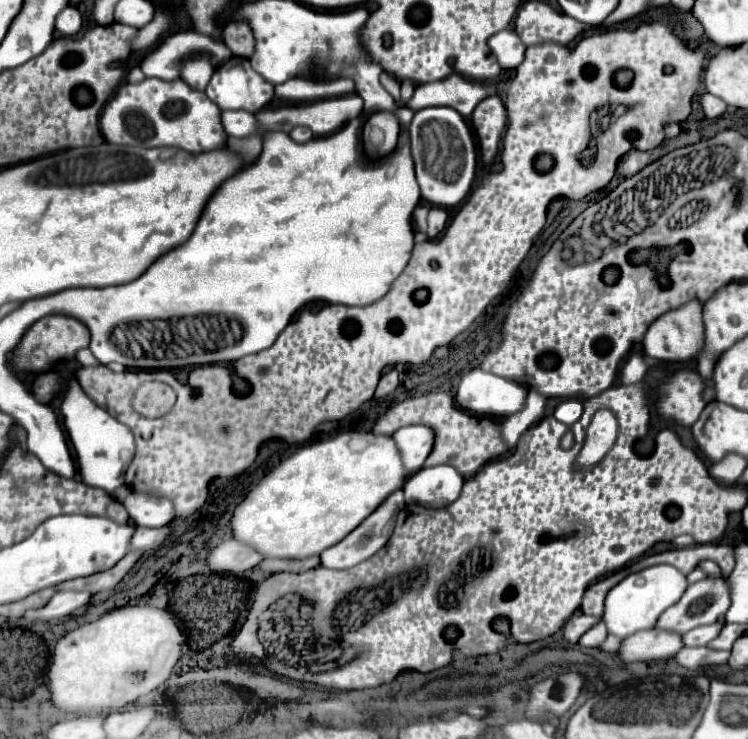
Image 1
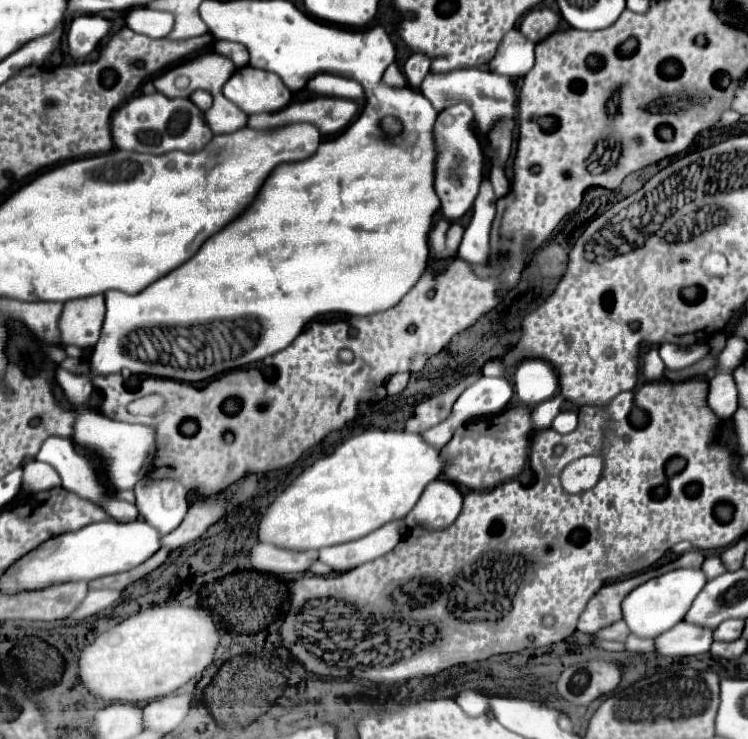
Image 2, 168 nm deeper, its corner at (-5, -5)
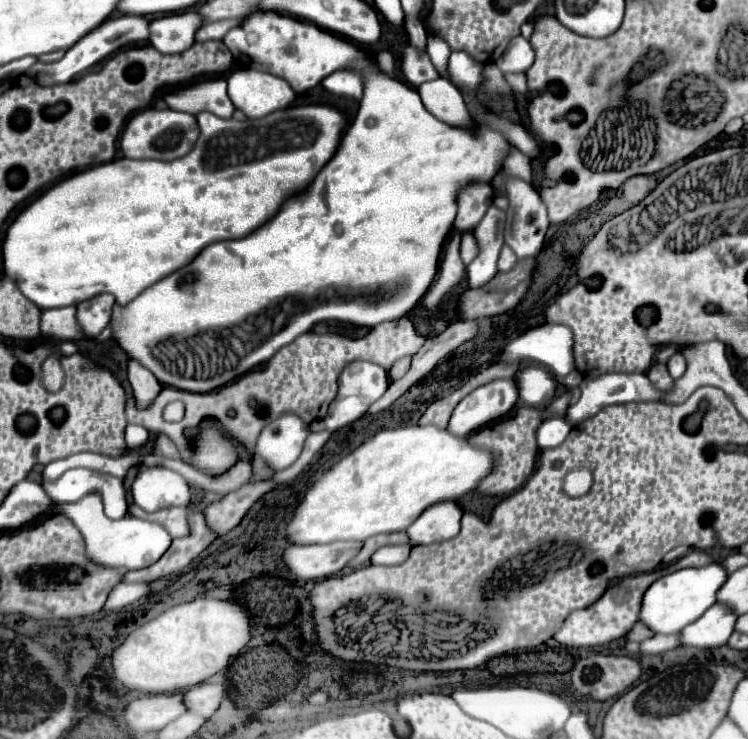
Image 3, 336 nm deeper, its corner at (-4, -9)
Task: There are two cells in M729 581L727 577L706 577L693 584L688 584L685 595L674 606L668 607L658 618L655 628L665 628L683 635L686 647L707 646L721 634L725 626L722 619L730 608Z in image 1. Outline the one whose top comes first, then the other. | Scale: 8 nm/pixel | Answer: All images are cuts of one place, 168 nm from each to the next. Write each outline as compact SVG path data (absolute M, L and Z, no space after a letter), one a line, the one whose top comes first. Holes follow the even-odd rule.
M706 577L693 584L688 584L685 595L674 606L668 607L658 618L655 628L665 628L684 635L695 627L710 625L716 620L722 619L730 608L729 581L727 577Z
M719 619L710 625L695 627L691 631L687 631L687 633L684 633L683 635L683 640L685 640L685 646L707 646L708 644L713 642L713 640L716 639L718 635L721 634L724 626L724 619Z

